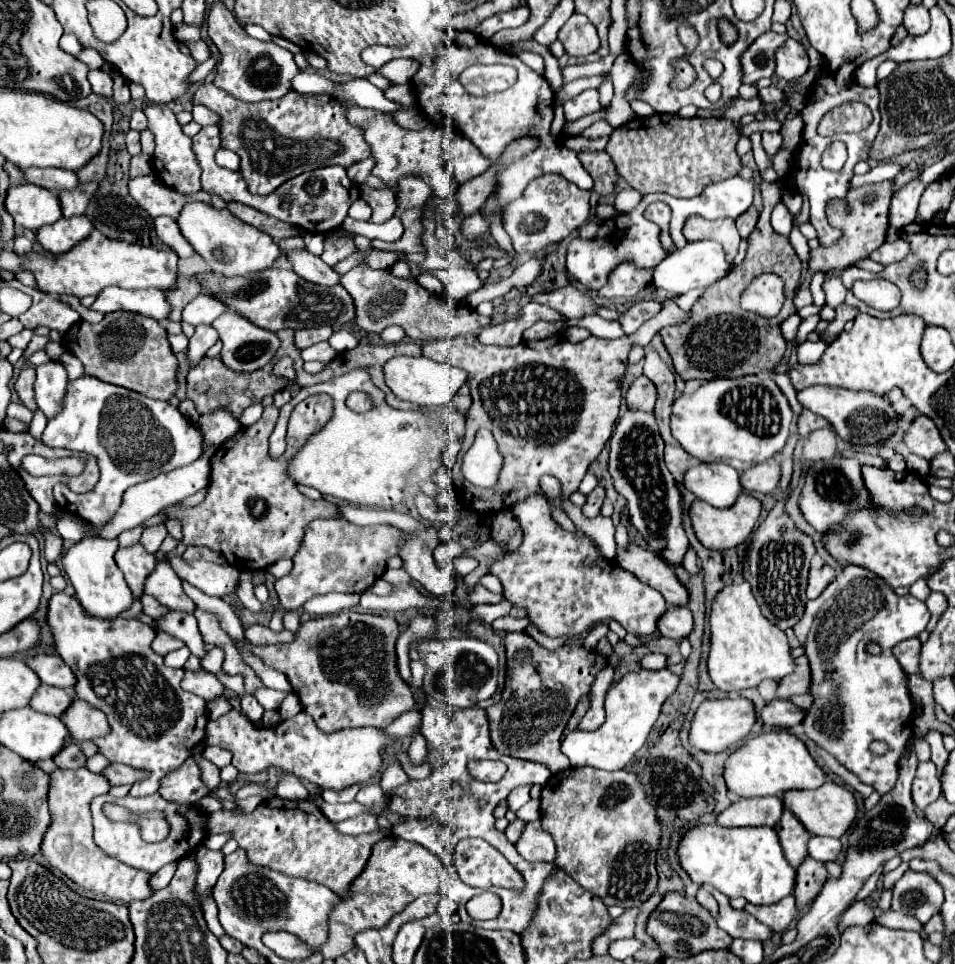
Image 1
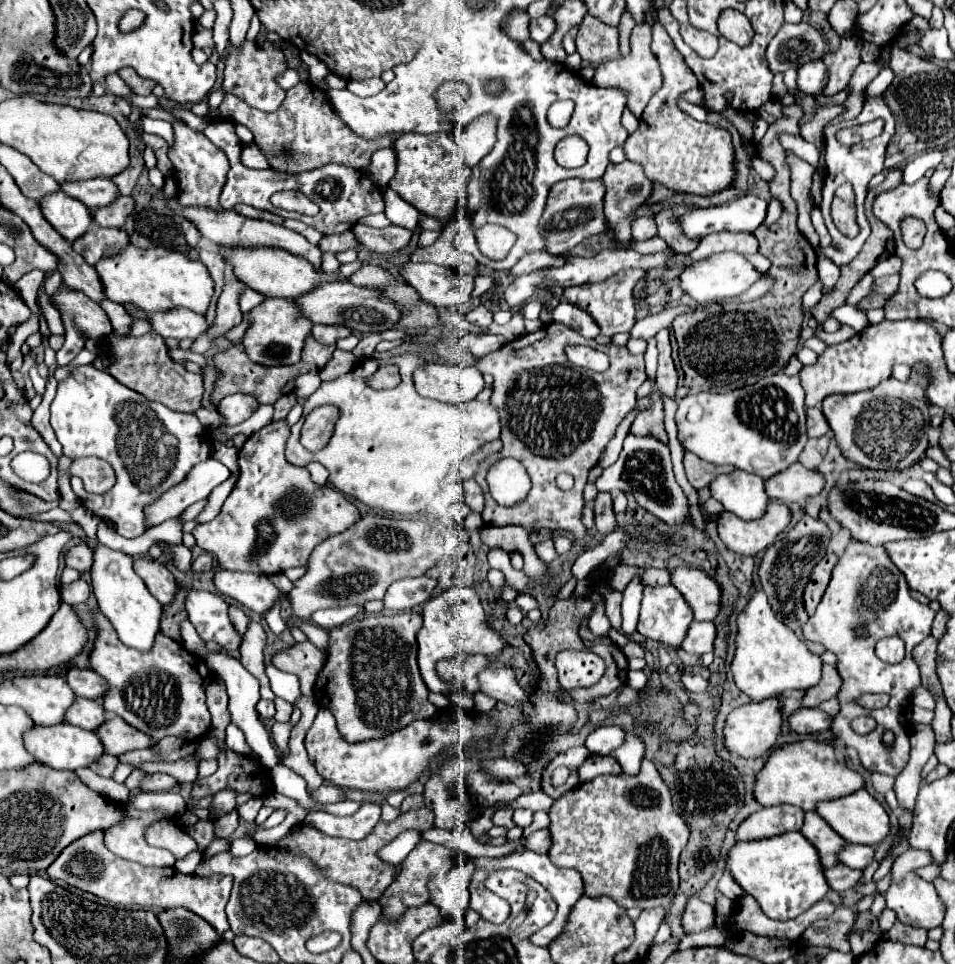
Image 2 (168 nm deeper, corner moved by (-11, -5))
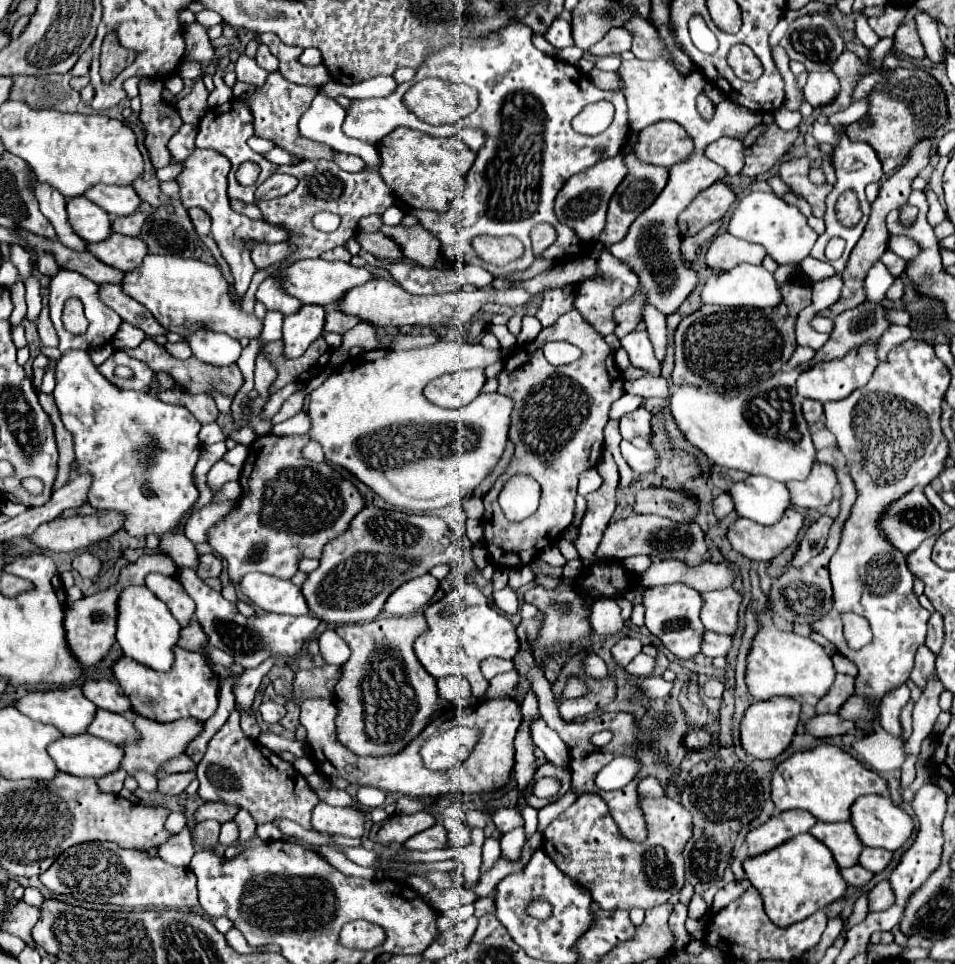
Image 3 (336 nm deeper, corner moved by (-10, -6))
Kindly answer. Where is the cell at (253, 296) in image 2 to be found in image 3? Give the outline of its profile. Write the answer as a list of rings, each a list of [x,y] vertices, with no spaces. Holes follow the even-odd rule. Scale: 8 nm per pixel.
[[[268,278],[260,284],[258,292],[256,292],[256,300],[260,300],[262,304],[266,304],[268,310],[276,308],[276,310],[282,310],[284,314],[294,314],[300,310],[302,304],[298,304],[294,300],[294,296],[288,296],[284,292],[284,288],[280,286],[280,280],[278,278]]]

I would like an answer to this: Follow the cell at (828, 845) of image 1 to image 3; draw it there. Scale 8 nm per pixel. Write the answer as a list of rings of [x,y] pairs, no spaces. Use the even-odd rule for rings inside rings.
[[[864,848],[860,854],[860,864],[870,872],[882,872],[892,862],[892,852],[884,848]]]

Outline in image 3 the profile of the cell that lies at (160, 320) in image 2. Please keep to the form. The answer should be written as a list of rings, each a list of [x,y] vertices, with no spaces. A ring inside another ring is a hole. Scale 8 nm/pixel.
[[[196,330],[186,340],[194,356],[212,366],[232,366],[238,362],[242,352],[242,346],[238,340],[210,330]]]

